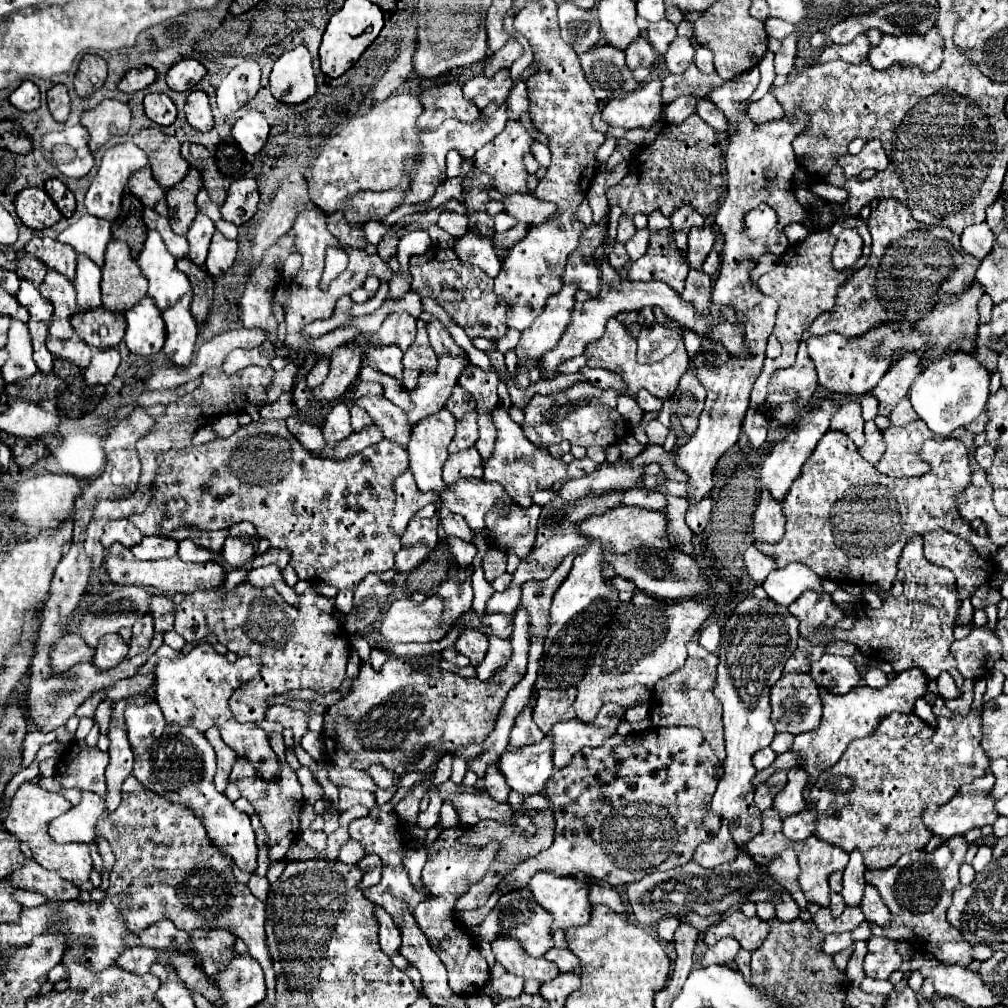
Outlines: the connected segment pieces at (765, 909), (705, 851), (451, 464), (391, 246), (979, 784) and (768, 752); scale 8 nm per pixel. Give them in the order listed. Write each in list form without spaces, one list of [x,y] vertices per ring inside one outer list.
[[[758,902],[758,918],[762,922],[768,922],[772,918],[776,918],[776,904],[774,902]]]
[[[722,824],[720,832],[712,840],[708,840],[696,848],[694,862],[698,862],[704,868],[716,868],[728,860],[734,860],[736,852],[740,852],[740,850],[736,848],[736,844],[732,844],[728,824]]]
[[[472,446],[472,448],[460,450],[456,454],[450,454],[444,464],[442,478],[448,486],[456,484],[462,478],[478,478],[480,480],[482,478],[482,458],[480,458],[478,450]]]
[[[388,228],[386,236],[382,238],[382,244],[380,244],[380,254],[382,254],[382,260],[384,262],[390,262],[392,258],[396,258],[396,246],[398,246],[398,234],[394,228]]]
[[[990,769],[988,772],[976,780],[974,784],[970,784],[970,786],[964,786],[964,788],[960,788],[960,794],[966,794],[966,792],[976,792],[976,790],[980,790],[982,794],[988,794],[990,790],[992,790],[995,784],[995,778]]]
[[[762,748],[762,750],[756,752],[756,756],[754,756],[754,766],[756,766],[758,770],[766,770],[768,764],[772,764],[774,760],[776,760],[776,752],[774,752],[772,748]]]

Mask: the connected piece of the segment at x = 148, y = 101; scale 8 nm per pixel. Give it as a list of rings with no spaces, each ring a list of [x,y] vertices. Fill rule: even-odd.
[[[148,94],[144,98],[146,116],[162,126],[170,126],[176,120],[176,106],[166,94]]]

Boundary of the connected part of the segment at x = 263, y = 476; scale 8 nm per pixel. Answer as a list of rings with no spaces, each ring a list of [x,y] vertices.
[[[260,418],[240,426],[228,438],[162,452],[156,462],[158,472],[152,482],[154,494],[150,502],[142,514],[128,518],[144,536],[166,538],[184,526],[206,532],[224,530],[236,524],[236,520],[248,520],[272,548],[290,550],[290,566],[298,578],[320,580],[338,590],[354,590],[364,576],[390,570],[400,550],[400,538],[388,532],[388,512],[392,512],[392,484],[408,470],[408,450],[392,440],[382,440],[344,462],[318,460],[316,456],[308,456],[308,450],[290,434],[286,420]]]

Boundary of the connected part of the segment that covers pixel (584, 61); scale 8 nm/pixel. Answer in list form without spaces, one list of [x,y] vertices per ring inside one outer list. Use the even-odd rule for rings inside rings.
[[[610,44],[594,46],[588,52],[580,52],[578,62],[598,100],[626,96],[638,86],[624,62],[624,52],[612,48]]]

